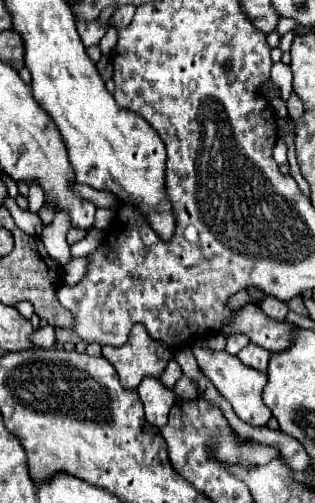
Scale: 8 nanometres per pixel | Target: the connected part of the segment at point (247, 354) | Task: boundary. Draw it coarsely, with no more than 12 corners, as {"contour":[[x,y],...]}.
{"contour":[[249,343],[237,355],[247,367],[267,371],[271,351]]}

